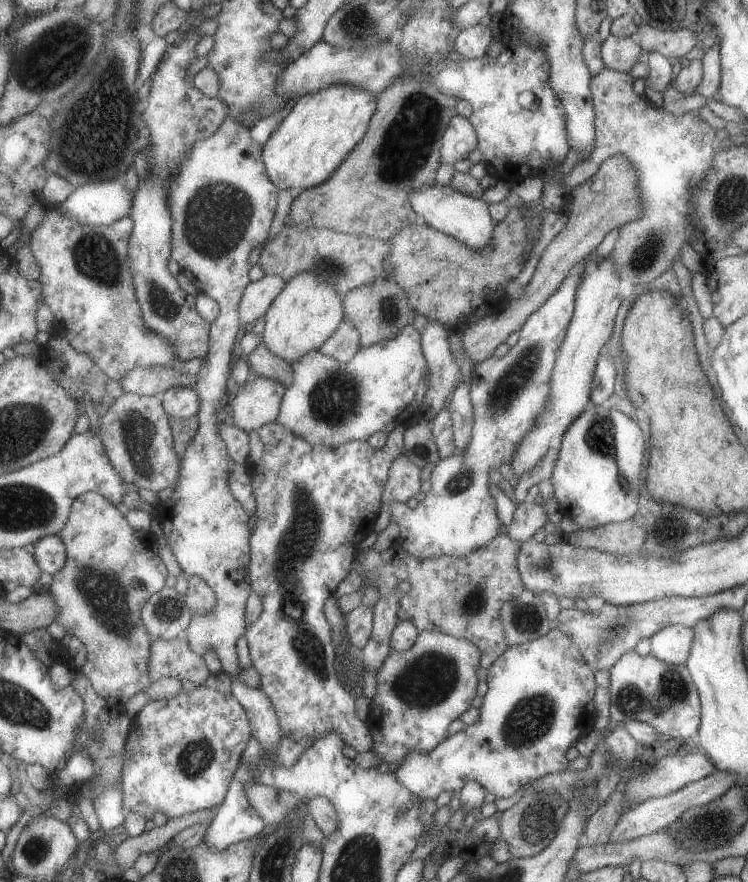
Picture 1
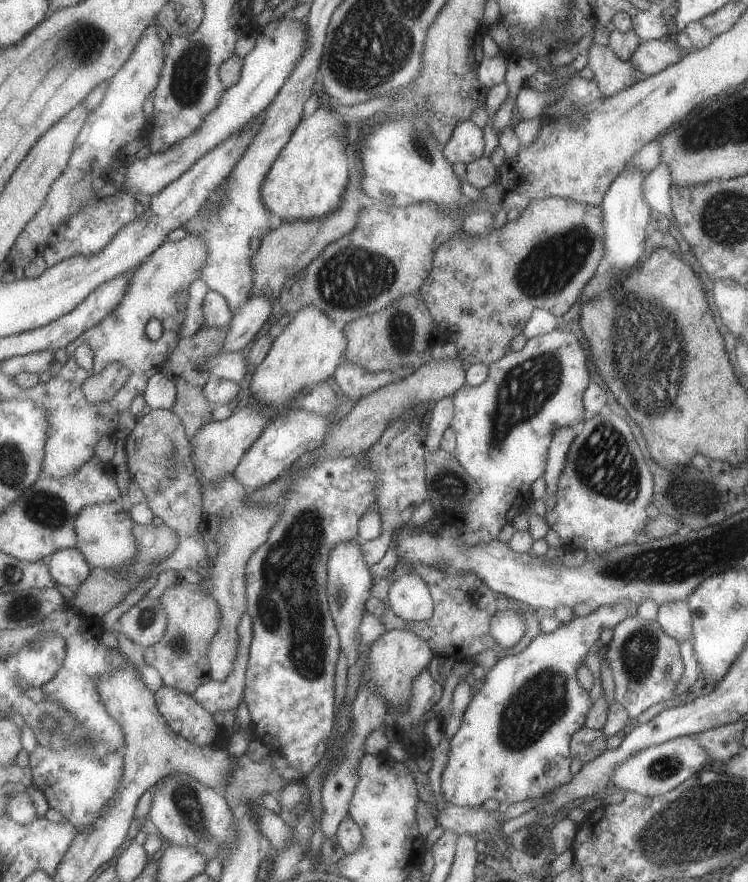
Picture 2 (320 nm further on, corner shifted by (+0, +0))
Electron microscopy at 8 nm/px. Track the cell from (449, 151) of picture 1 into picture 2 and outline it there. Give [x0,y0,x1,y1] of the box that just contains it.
[444,120,483,163]

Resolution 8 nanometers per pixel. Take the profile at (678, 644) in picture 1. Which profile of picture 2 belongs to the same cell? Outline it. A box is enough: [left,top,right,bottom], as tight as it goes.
[655,600,692,644]

